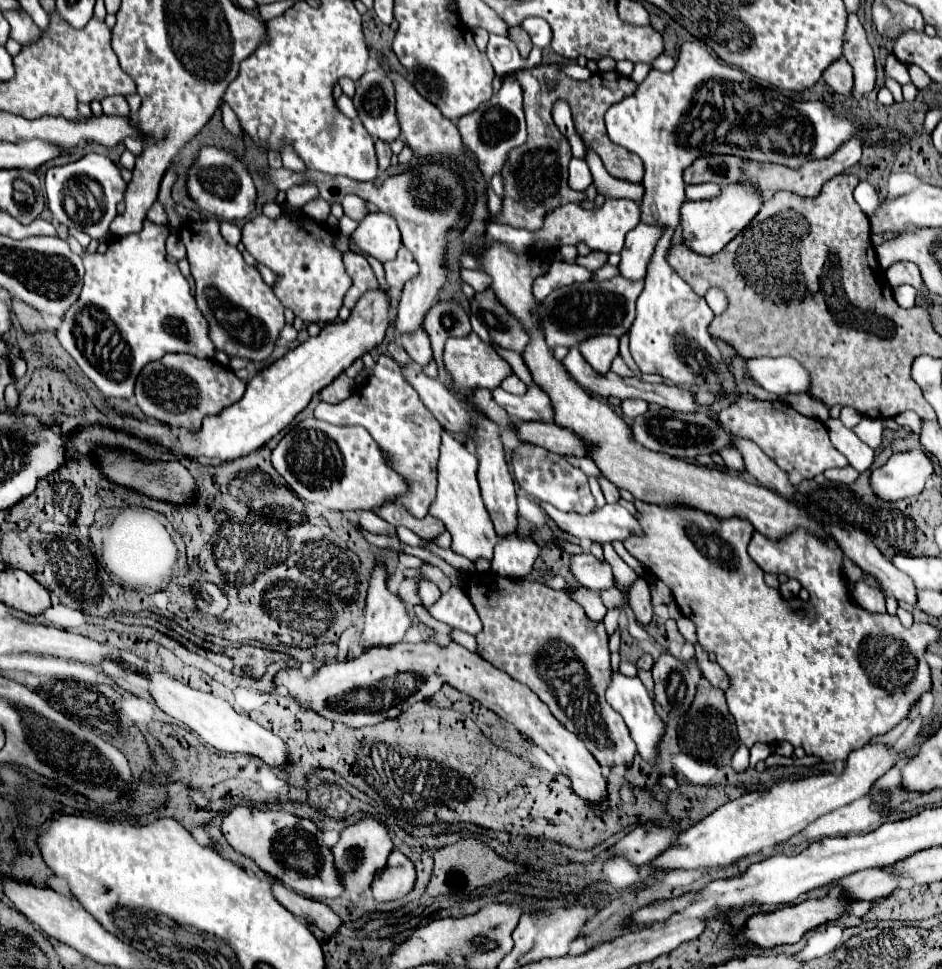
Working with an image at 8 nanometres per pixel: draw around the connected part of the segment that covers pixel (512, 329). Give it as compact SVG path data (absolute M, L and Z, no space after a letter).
M486 289L482 293L474 293L468 311L488 329L492 341L496 341L502 349L510 349L516 353L522 353L528 335L524 327L496 301L494 291Z

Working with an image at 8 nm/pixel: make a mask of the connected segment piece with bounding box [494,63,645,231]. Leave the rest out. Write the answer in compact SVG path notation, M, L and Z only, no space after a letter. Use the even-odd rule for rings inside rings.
M540 63L530 69L514 71L514 73L510 73L510 77L516 77L516 81L520 83L520 87L524 91L528 141L526 141L526 145L516 147L516 151L512 151L512 155L508 157L508 163L502 171L506 193L504 193L504 201L502 201L502 213L498 217L494 217L496 221L502 221L512 227L526 229L526 231L540 231L546 215L552 213L556 207L560 207L560 197L562 204L579 203L585 200L584 192L574 191L568 187L566 176L562 176L560 183L560 175L565 175L565 172L568 171L568 161L572 157L568 139L558 131L558 127L554 125L554 119L552 119L552 107L560 99L566 103L572 103L572 117L574 117L576 133L582 137L582 141L594 153L600 155L606 171L616 179L640 183L645 172L642 159L638 155L634 155L632 151L624 149L622 145L612 143L608 139L606 127L604 127L606 109L612 103L620 101L636 91L638 85L630 77L620 75L620 73L596 73L588 81L576 81L576 79L566 77L558 63ZM588 111L594 111L592 121L590 121Z

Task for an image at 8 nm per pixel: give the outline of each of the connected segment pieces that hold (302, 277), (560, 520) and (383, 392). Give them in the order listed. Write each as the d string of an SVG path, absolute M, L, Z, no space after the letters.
M284 211L278 221L272 221L260 213L246 221L242 229L242 243L258 263L270 267L280 275L274 291L284 307L290 307L294 315L306 323L324 325L338 319L342 299L352 287L352 279L342 263L342 253L332 247L334 235L334 229L316 223L300 213L294 215Z
M540 503L540 505L558 523L560 529L576 537L586 537L590 541L602 541L602 543L626 541L630 535L640 535L640 529L642 529L638 519L618 503L604 505L592 515L572 515L572 513L556 511L546 503Z
M380 355L368 379L342 403L324 403L314 411L314 417L334 425L362 425L372 439L386 451L392 467L410 483L410 491L398 501L416 517L424 517L436 499L436 459L440 449L442 425L424 407L416 389L404 379L400 365L390 355Z

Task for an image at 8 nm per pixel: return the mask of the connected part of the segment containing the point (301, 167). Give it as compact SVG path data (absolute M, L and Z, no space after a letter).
M284 147L282 151L282 163L286 169L294 171L294 173L306 173L306 165L302 163L302 159L292 151L292 147Z

